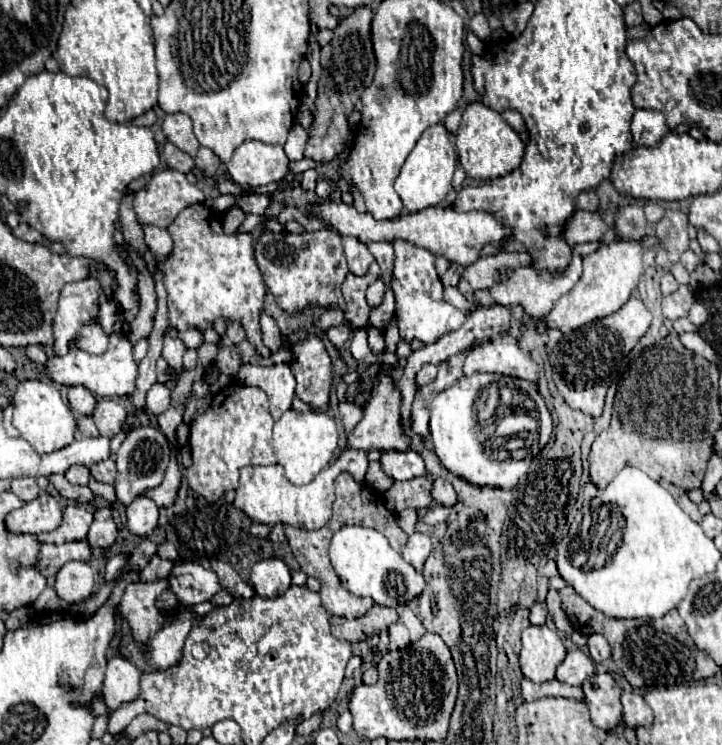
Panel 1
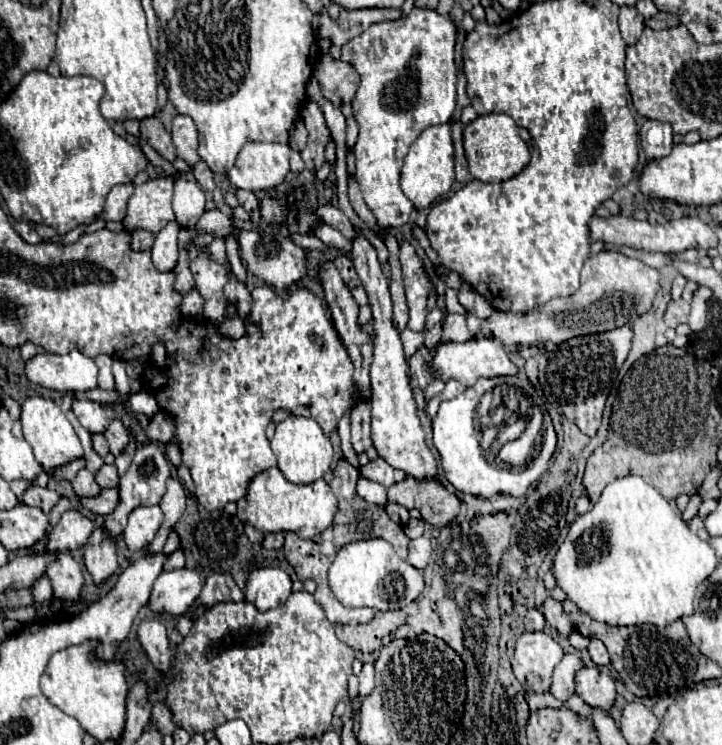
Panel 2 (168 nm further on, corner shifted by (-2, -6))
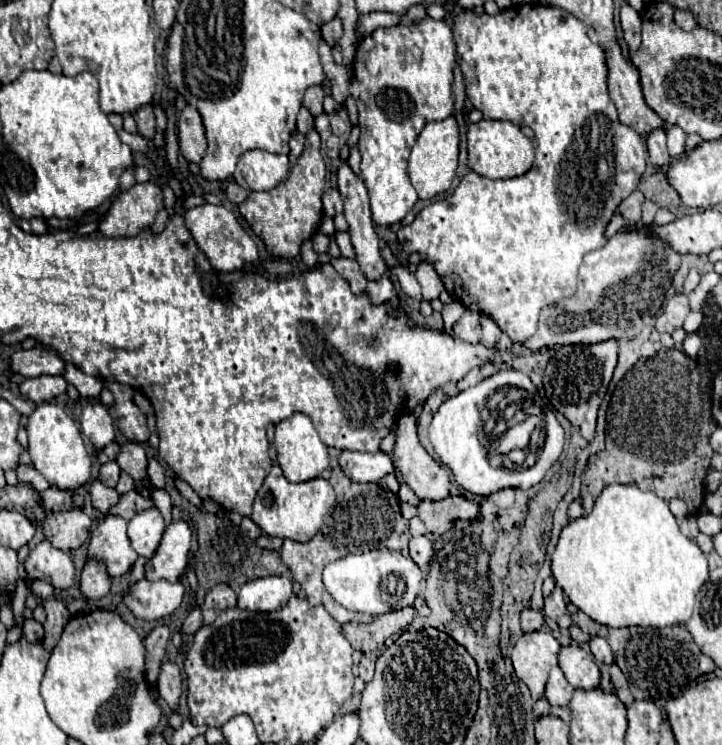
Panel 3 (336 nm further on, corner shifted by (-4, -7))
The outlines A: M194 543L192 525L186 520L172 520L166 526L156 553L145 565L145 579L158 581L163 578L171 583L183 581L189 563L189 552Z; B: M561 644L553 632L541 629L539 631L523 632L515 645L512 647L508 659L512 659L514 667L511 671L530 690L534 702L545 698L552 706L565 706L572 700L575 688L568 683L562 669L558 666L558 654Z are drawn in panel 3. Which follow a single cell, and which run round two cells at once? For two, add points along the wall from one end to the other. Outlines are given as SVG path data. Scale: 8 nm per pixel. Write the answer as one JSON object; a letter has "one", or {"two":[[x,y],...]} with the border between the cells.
{"A":"one","B":{"two":[[557,666],[555,665],[548,672],[543,697]]}}

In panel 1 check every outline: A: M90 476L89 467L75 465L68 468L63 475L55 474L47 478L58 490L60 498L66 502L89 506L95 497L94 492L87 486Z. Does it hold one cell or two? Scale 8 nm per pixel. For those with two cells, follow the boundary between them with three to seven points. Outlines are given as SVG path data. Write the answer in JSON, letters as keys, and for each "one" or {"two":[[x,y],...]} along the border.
{"A":{"two":[[63,474],[71,483],[86,486]]}}

